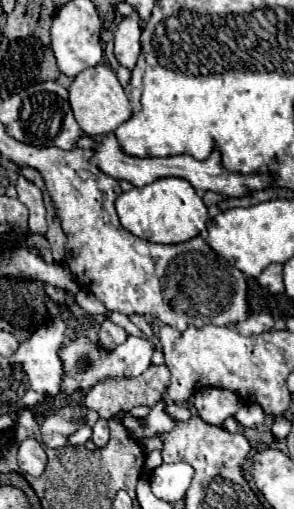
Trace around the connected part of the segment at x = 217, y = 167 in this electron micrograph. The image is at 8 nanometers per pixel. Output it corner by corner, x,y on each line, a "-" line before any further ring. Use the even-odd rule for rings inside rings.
114,133
106,135
106,139
100,141
100,145
96,147
96,155
92,157
92,163
98,163
98,167
114,177
114,179
126,179
130,181
134,187
144,187
148,183
154,183
156,179
162,179
162,177
182,177
186,181
192,183
192,187
200,193
200,191
216,191
216,193
224,193
228,197
244,197
252,191
258,191
258,189
264,189
264,187
270,187
272,181
274,181
274,173
250,173
250,175
244,175
244,173
230,173
228,169
224,169
222,165
222,157
220,157
220,151
214,149
212,155
208,159
198,161
190,155
172,155
172,157
134,157
134,155
128,155
122,151
118,139
114,137

